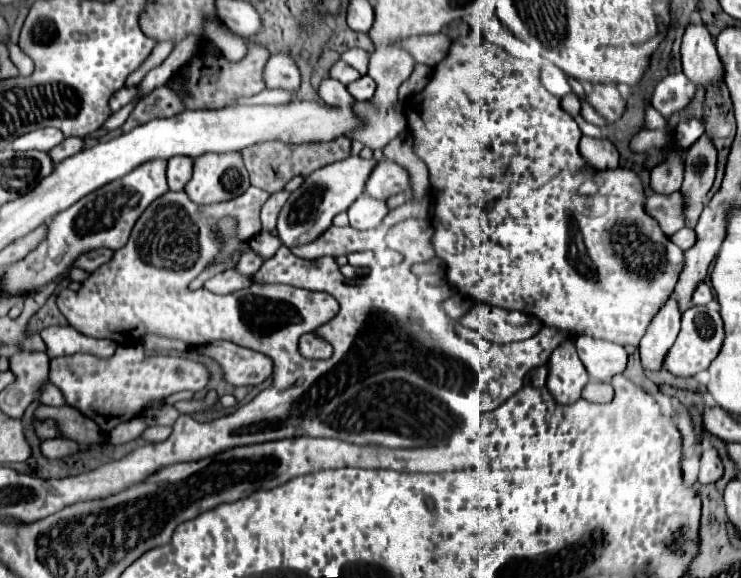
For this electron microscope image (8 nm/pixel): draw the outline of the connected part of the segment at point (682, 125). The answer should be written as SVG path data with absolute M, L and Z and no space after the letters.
M681 120L675 128L675 142L685 152L699 140L699 136L703 136L703 132L703 120Z

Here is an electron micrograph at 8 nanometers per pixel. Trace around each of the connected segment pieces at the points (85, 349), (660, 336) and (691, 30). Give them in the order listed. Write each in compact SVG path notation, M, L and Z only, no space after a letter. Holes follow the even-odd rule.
M49 326L41 330L41 338L49 344L49 354L71 356L71 354L93 354L97 358L109 358L115 354L115 342L97 340L79 334L73 326ZM47 332L47 336L43 336Z
M671 294L661 310L655 314L651 320L647 334L641 338L639 352L641 352L641 364L647 370L659 370L663 366L663 358L667 350L673 346L677 334L679 334L679 322L681 322L681 312L679 312L679 302L677 296Z
M705 24L687 26L681 44L681 62L683 74L695 86L719 86L725 78L725 66Z

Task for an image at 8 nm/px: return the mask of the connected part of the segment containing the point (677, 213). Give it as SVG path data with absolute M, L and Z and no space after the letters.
M675 192L671 196L659 196L653 194L645 200L645 212L657 220L659 228L671 236L677 230L683 228L683 218L681 218L681 194Z

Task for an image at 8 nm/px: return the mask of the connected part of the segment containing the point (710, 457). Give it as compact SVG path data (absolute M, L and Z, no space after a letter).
M707 448L701 454L701 470L699 470L699 484L717 482L723 474L723 462L715 448Z

